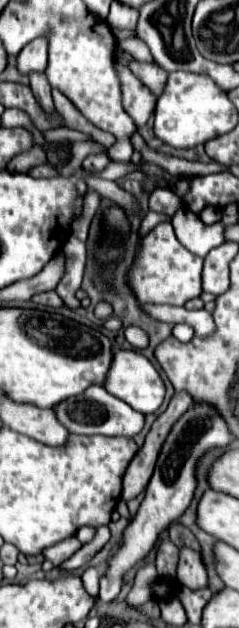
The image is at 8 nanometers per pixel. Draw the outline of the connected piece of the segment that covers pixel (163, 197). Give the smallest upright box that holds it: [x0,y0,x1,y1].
[148,187,182,217]

